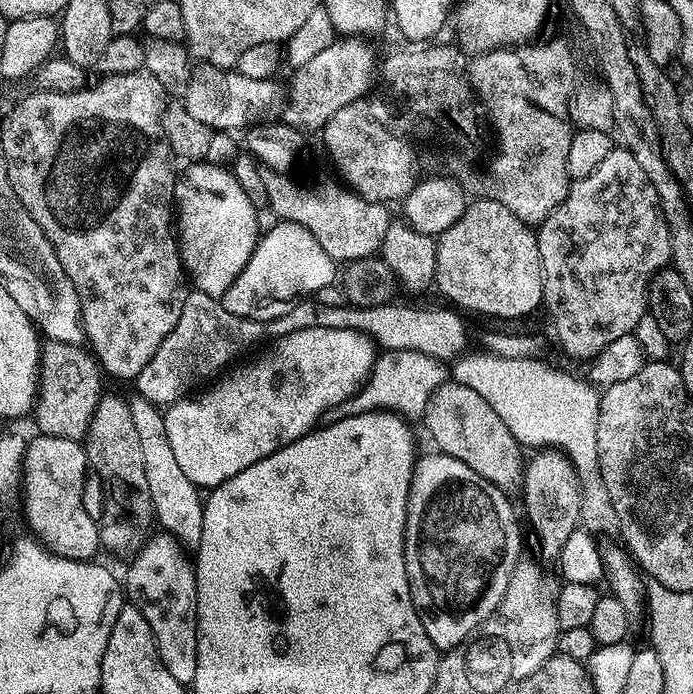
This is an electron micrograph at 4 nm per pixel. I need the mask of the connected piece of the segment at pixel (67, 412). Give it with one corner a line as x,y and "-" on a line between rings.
48,342
43,345
40,357
40,386
34,405
34,417
41,433
54,438
83,441
95,410
102,399
100,376
102,370
87,351
70,344

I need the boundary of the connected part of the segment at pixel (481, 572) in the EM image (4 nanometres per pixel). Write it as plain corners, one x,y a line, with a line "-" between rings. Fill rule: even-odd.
439,450
433,451
433,453
433,456
421,455
416,461
416,467
412,470
412,485
408,491
408,517
404,531
404,561
406,562
406,574
410,582
414,610
418,614
430,642
434,642
437,650
447,650
457,648
458,645
465,643
499,608
508,589
508,583
512,581
514,570
521,563
520,524
516,521
516,512
512,509
511,502
508,501
511,499
504,492
495,488
490,482
486,482
486,478
474,474
474,470
470,470
470,466
466,466
466,462
458,462
458,458
445,456

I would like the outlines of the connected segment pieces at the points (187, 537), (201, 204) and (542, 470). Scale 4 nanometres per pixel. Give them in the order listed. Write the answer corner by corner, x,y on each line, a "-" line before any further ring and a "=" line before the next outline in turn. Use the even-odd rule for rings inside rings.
136,394
127,401
134,426
138,429
138,443
142,445
142,462
146,466
146,483
150,485
150,502
154,520
165,533
173,537
184,550
195,550
202,542
202,518
204,500
202,492
190,478
186,478
173,453
166,436
165,413
157,405
-
201,494
201,496
200,496
=
192,162
183,173
179,173
176,181
176,198
174,212
178,217
178,243
180,258
184,261
184,270
191,287
202,294
222,298
226,290
242,274
246,262
250,262
250,254
254,254
256,241
261,235
256,221
257,205
246,198
246,190
238,186
238,178
224,166
211,162
=
540,450
536,456
527,461
524,469
524,512
528,515
528,524
536,535
536,544
546,559
555,561
560,555
566,538
574,534
574,530
581,523
580,502
582,490
571,461
559,450

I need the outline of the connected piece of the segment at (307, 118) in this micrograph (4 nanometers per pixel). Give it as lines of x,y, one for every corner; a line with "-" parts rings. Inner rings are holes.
358,36
337,38
330,46
326,46
326,50
322,50
312,61
306,62
306,66
293,75
296,77
292,80
292,88
290,84
290,94
291,97
293,94
296,102
292,108
293,117
291,116
291,119
301,129
323,129
324,124
330,122
330,118
334,118
334,114
338,114
338,110
342,110
342,106
350,106
350,102
363,100
371,93
368,91
371,90
372,83
378,80
378,56
376,60
376,52
368,44
371,43
367,39

